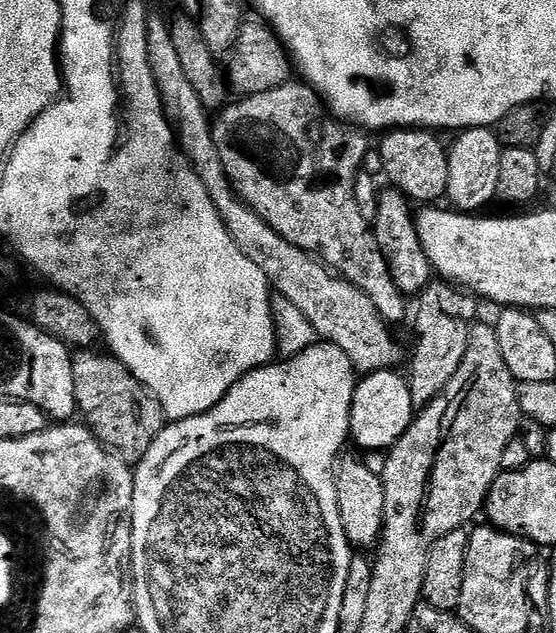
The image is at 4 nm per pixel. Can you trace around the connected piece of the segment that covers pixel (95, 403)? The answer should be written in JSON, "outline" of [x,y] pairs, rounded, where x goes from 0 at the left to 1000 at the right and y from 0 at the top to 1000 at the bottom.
{"outline":[[[146,550],[131,559],[131,592],[135,594],[135,632],[138,633],[138,654],[147,660],[151,671],[178,694],[191,708],[203,712],[212,724],[223,724],[234,733],[254,728],[254,722],[272,708],[275,697],[295,679],[300,662],[286,632],[277,629],[250,600],[214,567],[194,556],[173,559],[167,550]]]}

